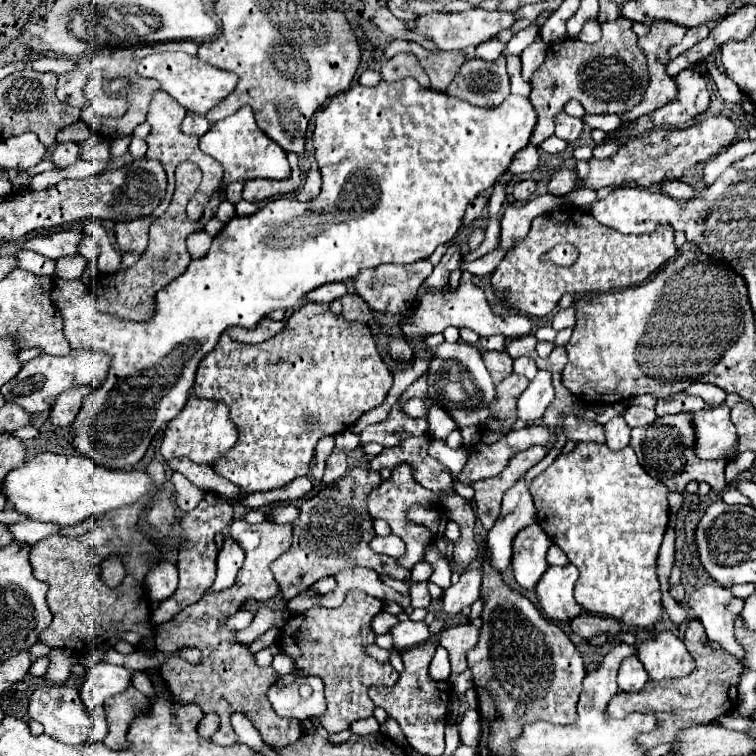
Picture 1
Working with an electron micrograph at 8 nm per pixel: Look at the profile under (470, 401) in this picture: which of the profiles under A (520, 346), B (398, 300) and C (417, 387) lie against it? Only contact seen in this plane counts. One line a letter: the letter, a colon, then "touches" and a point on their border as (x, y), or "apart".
A: apart
B: apart
C: touches (427, 386)

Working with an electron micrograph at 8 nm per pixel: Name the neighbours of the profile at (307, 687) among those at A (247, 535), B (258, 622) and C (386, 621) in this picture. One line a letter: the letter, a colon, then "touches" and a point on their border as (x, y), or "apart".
A: touches (274, 710)
B: apart
C: apart

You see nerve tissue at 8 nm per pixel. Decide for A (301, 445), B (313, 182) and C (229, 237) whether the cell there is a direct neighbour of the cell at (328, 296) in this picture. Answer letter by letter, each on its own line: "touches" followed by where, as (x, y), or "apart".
A: touches (316, 302)
B: apart
C: touches (321, 285)

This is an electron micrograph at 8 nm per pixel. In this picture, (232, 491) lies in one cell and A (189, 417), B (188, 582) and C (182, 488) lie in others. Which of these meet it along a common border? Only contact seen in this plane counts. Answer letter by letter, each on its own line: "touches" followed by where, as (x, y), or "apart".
A: touches (191, 460)
B: touches (220, 496)
C: touches (190, 480)

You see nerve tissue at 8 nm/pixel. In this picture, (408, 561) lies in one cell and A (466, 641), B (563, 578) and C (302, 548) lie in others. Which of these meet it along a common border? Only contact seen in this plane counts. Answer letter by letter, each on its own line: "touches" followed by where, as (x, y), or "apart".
A: apart
B: apart
C: touches (365, 499)

